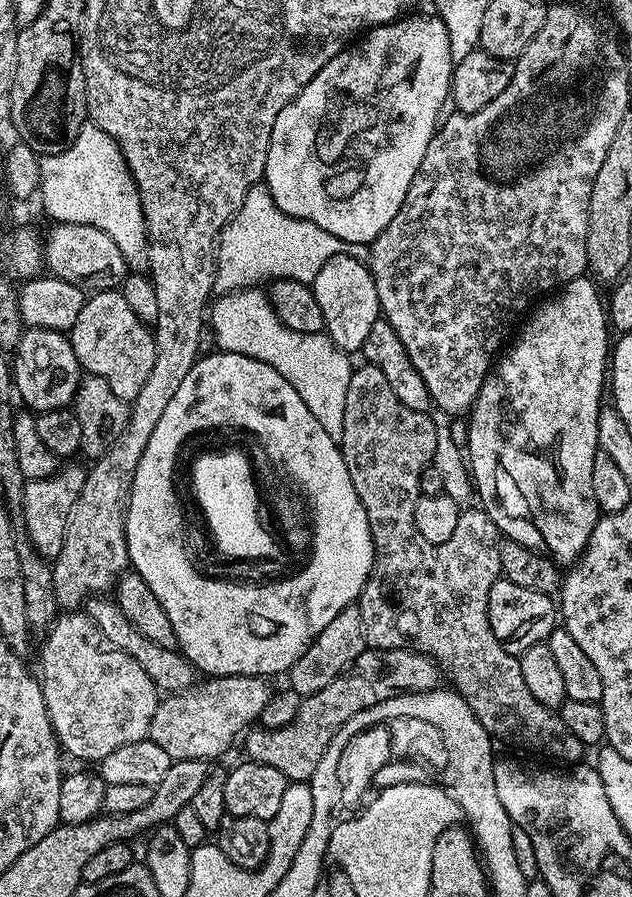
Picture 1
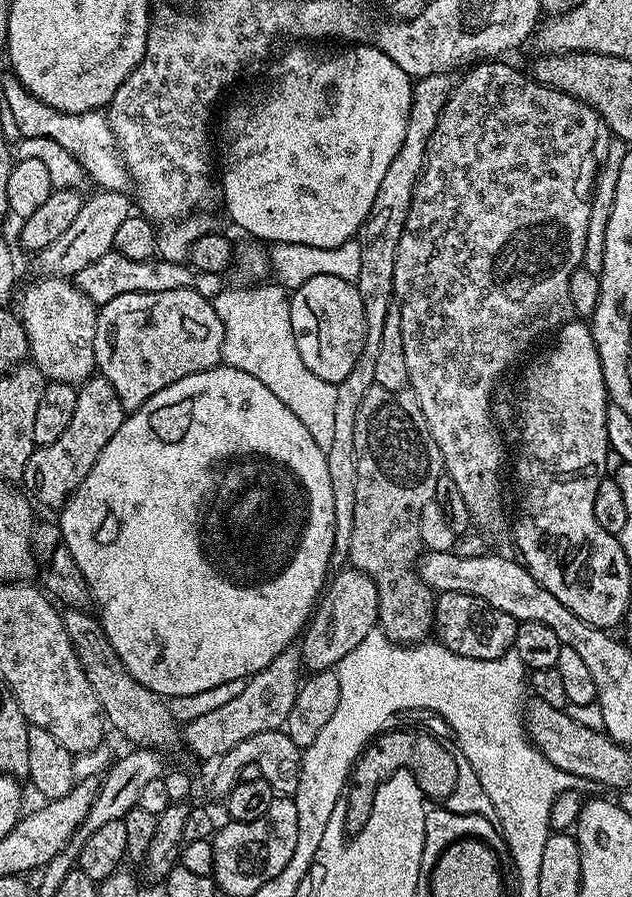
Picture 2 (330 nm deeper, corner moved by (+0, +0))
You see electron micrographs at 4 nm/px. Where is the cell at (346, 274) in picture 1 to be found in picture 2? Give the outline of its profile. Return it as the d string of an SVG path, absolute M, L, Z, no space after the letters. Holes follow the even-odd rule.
M318 274L318 278L310 278L310 282L302 282L300 288L291 293L290 326L294 326L294 342L298 342L298 354L302 354L302 362L314 370L318 378L331 384L340 384L346 374L358 362L358 354L362 354L364 345L364 315L362 314L362 298L358 298L355 283L342 278L334 278L330 274Z

